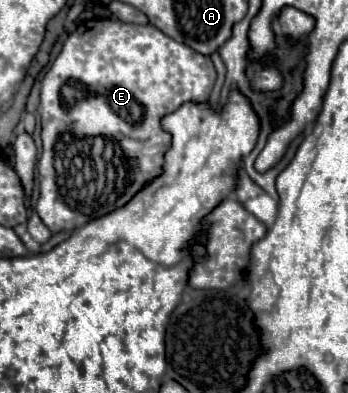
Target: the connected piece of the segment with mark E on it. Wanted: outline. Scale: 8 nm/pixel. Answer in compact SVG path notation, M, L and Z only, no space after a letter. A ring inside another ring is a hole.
M87 20L83 22L75 32L69 34L69 38L63 44L61 54L57 56L57 60L53 62L53 66L49 68L49 72L45 74L43 82L41 82L41 104L39 104L39 112L41 112L41 140L43 140L43 152L41 152L41 160L39 160L39 182L41 182L41 196L37 202L37 212L41 216L41 220L45 222L45 226L57 234L61 230L73 230L73 228L81 228L83 224L101 218L121 206L125 206L147 182L151 182L155 176L159 176L159 172L163 172L163 156L167 152L167 148L171 148L171 134L167 134L161 126L161 118L175 112L181 104L185 102L207 102L209 94L213 90L217 78L217 70L211 62L209 56L203 56L199 52L195 52L193 48L187 48L185 44L179 44L175 40L171 40L167 34L159 32L159 28L151 26L151 24L123 24L121 20ZM107 140L115 142L115 146L119 146L123 150L123 156L113 152L113 156L107 156Z

